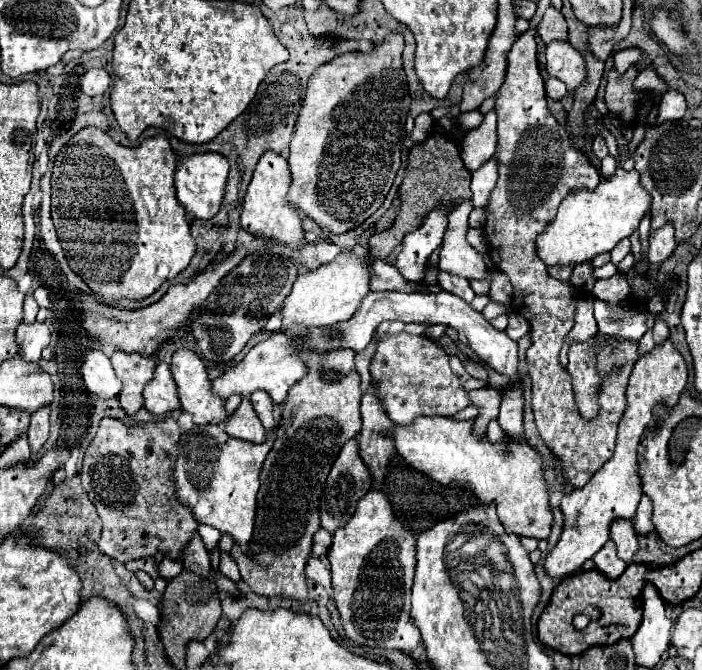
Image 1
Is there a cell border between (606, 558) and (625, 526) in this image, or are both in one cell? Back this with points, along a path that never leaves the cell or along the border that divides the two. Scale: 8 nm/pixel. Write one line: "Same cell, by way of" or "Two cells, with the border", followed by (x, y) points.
Two cells, with the border (610, 538), (616, 543), (618, 556), (621, 559), (623, 559), (623, 561), (626, 561), (628, 564)

